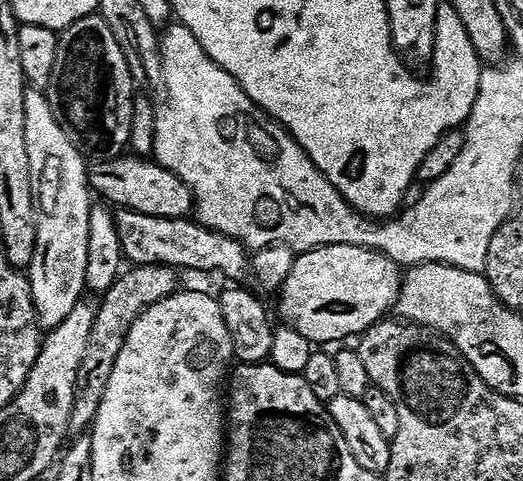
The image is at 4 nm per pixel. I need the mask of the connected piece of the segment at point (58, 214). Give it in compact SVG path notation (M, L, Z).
M28 90L25 97L25 141L29 148L29 169L33 177L35 205L37 208L37 249L29 268L31 296L35 302L35 312L40 328L44 332L57 329L75 306L84 302L87 282L85 268L89 266L89 213L93 206L93 192L89 182L89 163L85 156L69 141L69 133L61 129L46 94Z

